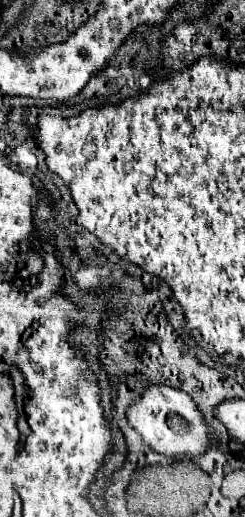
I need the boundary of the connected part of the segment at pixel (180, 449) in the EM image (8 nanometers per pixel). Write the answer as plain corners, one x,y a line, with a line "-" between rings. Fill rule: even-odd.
150,385
142,391
138,401
134,401
126,409
126,419
130,427
142,437
142,441
164,455
178,455
178,453
204,453
210,449
212,437
208,435
208,429
202,423
198,405
190,395
184,391
166,387
166,385

